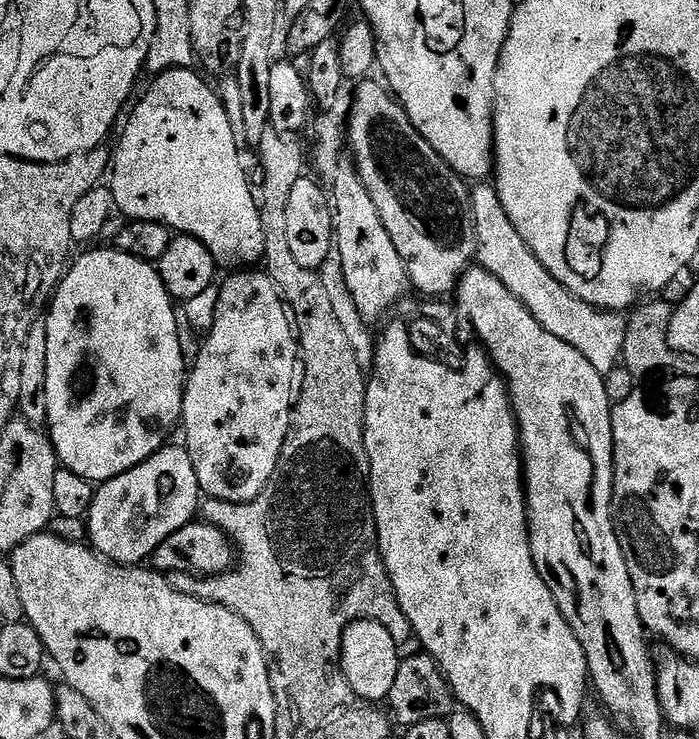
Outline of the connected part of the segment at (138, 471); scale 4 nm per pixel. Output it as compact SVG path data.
M162 447L129 472L123 472L103 481L95 489L92 505L86 517L89 536L87 539L90 541L91 547L104 559L111 560L113 564L143 565L155 552L156 547L162 542L166 542L168 532L182 530L182 526L191 524L197 519L198 509L202 504L198 474L194 474L194 462L190 462L187 447L179 447Z

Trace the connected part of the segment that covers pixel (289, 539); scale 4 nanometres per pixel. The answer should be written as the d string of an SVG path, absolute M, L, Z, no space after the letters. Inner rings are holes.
M329 295L324 300L292 300L286 305L291 319L294 321L294 331L298 337L300 349L300 363L302 365L302 379L298 384L298 395L294 401L292 413L292 426L288 429L288 437L284 439L284 445L280 451L280 457L276 463L276 469L268 485L264 487L253 499L245 504L238 502L226 502L225 500L205 499L202 504L202 516L207 523L220 528L225 537L228 536L236 543L240 551L240 565L233 572L221 571L218 576L201 578L193 576L191 572L170 572L167 573L170 586L178 594L193 596L199 600L205 600L211 604L220 604L229 608L234 614L238 614L254 630L254 634L260 640L264 648L264 657L268 663L270 674L270 686L276 693L277 709L284 709L292 706L292 694L315 694L316 682L322 676L330 676L330 670L337 667L340 659L340 643L344 637L344 631L354 620L361 619L360 596L373 596L381 600L390 610L396 608L396 595L392 589L392 583L388 572L384 568L384 559L380 557L380 546L376 543L376 519L372 516L370 493L368 491L368 455L364 445L364 386L366 383L365 373L360 373L360 364L356 361L356 352L348 341L348 332L340 325L340 316L336 313L334 300Z

